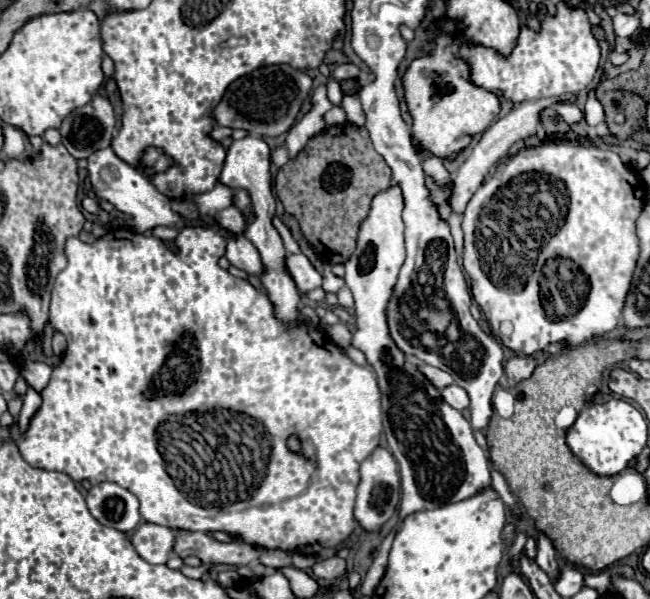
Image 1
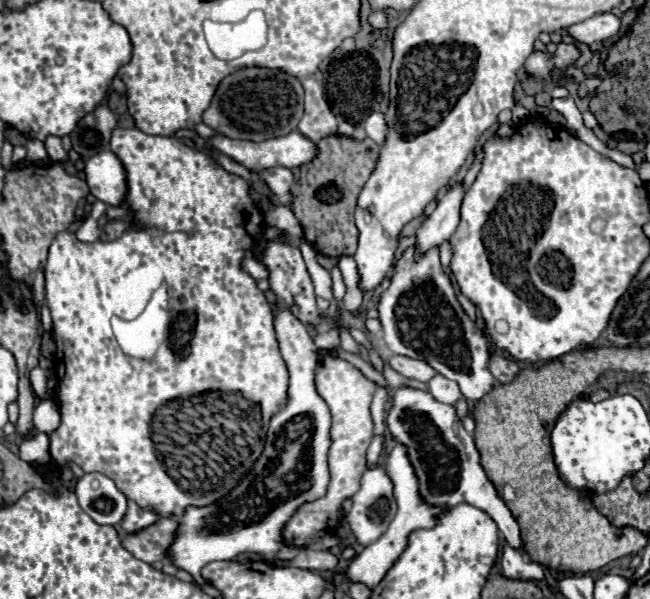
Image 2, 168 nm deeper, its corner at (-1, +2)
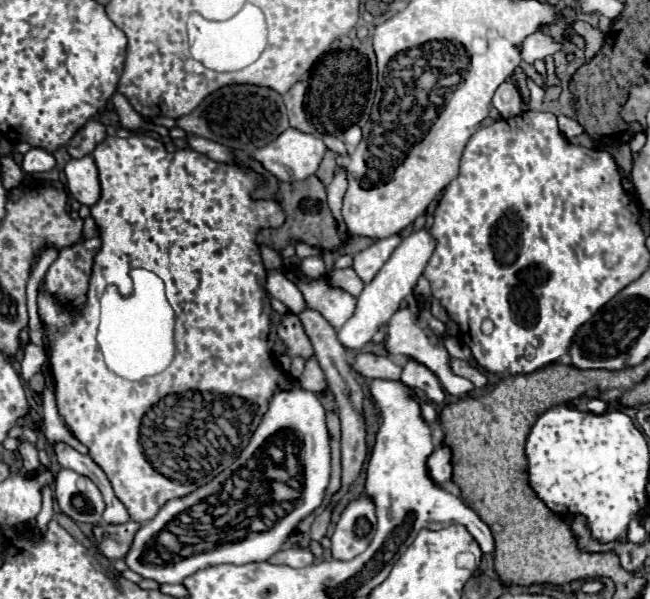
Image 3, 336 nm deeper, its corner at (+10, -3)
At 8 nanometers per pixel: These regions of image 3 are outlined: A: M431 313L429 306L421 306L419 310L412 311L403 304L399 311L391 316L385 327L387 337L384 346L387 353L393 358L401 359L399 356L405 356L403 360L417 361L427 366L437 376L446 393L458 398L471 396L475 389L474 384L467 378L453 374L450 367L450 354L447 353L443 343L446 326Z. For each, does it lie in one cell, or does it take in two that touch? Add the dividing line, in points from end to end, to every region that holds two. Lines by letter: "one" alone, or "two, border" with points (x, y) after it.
A: one

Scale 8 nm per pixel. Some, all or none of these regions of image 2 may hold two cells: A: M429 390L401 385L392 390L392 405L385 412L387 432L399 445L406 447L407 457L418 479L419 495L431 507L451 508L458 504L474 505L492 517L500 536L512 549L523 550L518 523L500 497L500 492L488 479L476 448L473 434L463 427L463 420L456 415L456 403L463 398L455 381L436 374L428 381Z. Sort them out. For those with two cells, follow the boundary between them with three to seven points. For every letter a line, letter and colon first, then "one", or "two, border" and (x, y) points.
A: two, border (429, 390), (440, 402), (454, 405)

